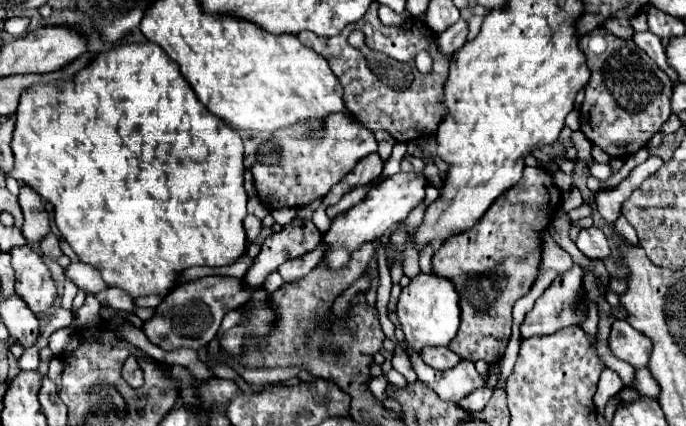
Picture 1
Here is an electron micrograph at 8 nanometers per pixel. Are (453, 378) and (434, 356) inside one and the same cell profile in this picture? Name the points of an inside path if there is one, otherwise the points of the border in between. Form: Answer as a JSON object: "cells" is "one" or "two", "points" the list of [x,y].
{"cells":"two","points":[[418,352],[420,357],[422,357],[422,361],[436,371],[453,369],[463,360]]}

